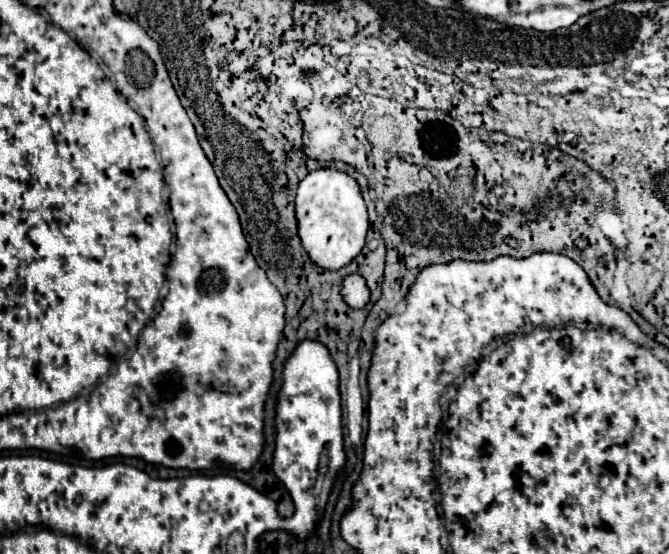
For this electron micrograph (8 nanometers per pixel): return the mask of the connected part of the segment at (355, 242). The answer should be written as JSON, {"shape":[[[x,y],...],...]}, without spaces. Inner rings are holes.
{"shape":[[[319,169],[309,173],[299,183],[295,213],[301,245],[317,267],[337,271],[361,253],[369,229],[369,219],[359,185],[353,177],[337,169]]]}

